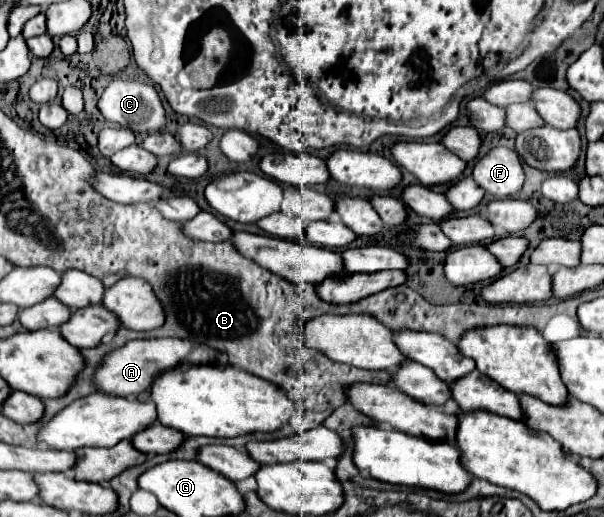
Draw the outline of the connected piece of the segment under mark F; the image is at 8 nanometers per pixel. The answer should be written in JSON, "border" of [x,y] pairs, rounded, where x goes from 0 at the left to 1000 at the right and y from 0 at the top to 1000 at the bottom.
{"border":[[[820,284],[790,311],[783,346],[820,385],[836,385],[863,369],[869,335],[859,300],[849,288]]]}

